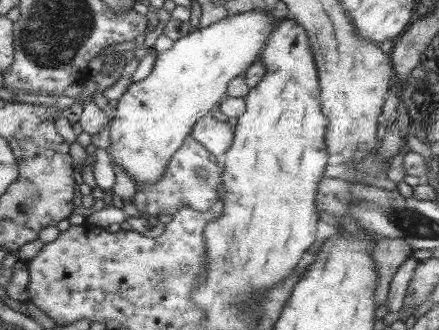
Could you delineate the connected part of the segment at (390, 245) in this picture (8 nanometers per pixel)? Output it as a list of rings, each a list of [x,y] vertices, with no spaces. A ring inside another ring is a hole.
[[[379,238],[373,248],[373,257],[376,263],[379,283],[374,297],[374,308],[387,302],[390,283],[400,265],[413,256],[415,248],[404,239]]]

